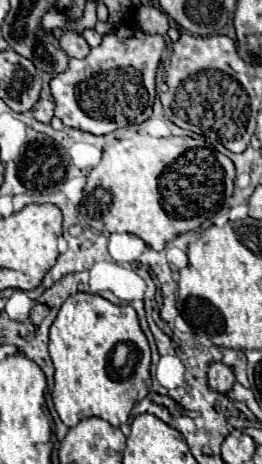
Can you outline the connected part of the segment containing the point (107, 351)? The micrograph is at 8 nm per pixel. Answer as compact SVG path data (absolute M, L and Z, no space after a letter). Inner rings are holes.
M72 294L60 308L54 324L50 326L50 358L54 362L54 390L52 402L60 420L72 428L86 418L102 418L112 426L122 426L130 418L130 410L138 400L148 394L150 386L150 348L144 332L140 330L136 310L128 304L112 304L98 294Z

